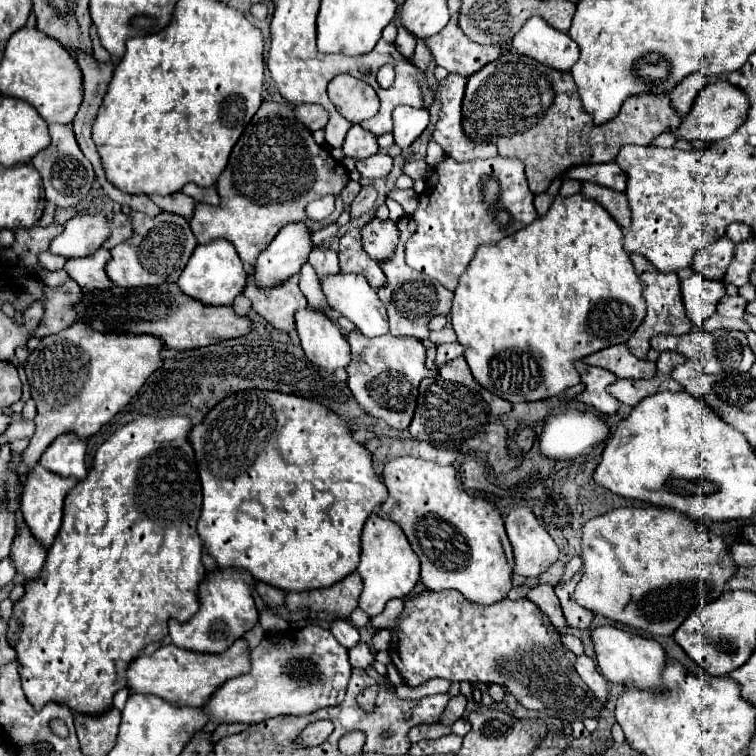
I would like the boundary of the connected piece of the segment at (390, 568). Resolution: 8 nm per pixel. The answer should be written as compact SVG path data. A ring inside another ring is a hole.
M372 514L364 524L362 558L356 572L362 576L362 582L364 582L364 588L360 594L360 608L370 618L374 618L384 610L388 600L406 598L412 592L412 588L420 580L420 560L410 548L404 532L392 520Z

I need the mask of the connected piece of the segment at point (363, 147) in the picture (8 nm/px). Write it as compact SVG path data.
M354 124L344 140L342 150L346 158L354 158L358 162L374 156L378 152L378 144L376 144L376 138L370 136L370 132L366 132L360 124Z

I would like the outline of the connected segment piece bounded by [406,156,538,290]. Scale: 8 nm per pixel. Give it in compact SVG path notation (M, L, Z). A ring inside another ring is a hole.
M496 156L490 160L458 164L446 158L432 170L430 178L426 180L426 190L420 194L420 204L412 214L418 228L406 242L406 264L438 280L448 290L456 290L460 276L466 272L466 266L470 264L478 246L494 244L538 218L532 202L534 194L528 190L524 164L520 160ZM492 178L500 186L494 204L490 204L484 196L484 186ZM506 194L522 194L522 216L510 216L510 212L514 212L514 196Z

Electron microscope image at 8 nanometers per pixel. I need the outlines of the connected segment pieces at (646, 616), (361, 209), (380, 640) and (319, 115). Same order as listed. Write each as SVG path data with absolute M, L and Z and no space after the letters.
M656 506L618 508L588 520L582 528L582 562L582 578L576 584L574 600L592 614L644 630L650 636L672 636L694 608L716 600L722 594L726 580L734 576L734 562L730 560L722 538L712 536L704 524L690 520L680 512Z
M366 186L360 190L360 194L350 204L350 218L360 218L362 214L370 212L376 202L376 190L372 186Z
M378 630L376 634L374 634L374 638L372 638L372 644L374 644L374 648L380 652L380 650L388 650L388 644L390 644L390 634L388 634L388 630Z
M302 104L302 106L296 106L294 114L296 114L296 120L298 122L302 122L306 128L310 128L310 132L316 132L316 130L324 128L326 122L328 122L328 114L318 104Z

